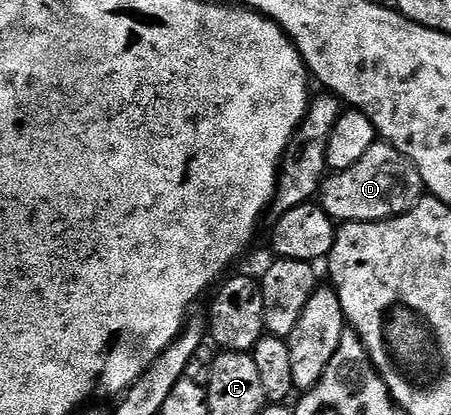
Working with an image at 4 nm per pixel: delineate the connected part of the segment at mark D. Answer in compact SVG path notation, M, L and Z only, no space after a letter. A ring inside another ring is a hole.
M379 140L371 148L367 148L363 160L359 164L351 164L351 168L330 173L321 184L319 205L329 214L334 223L346 222L384 222L386 218L398 218L400 214L411 212L426 197L423 176L419 176L419 168L403 152L399 152L388 142Z

